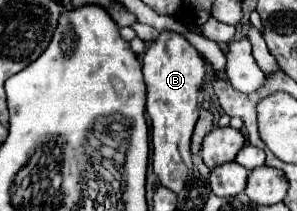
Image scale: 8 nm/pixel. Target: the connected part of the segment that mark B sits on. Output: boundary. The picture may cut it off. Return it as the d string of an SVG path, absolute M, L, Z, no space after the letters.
M162 31L142 57L142 71L148 85L148 115L152 119L152 167L160 183L174 193L186 185L188 167L184 165L178 143L191 143L192 131L198 119L198 93L206 77L208 63L192 43L174 31Z

